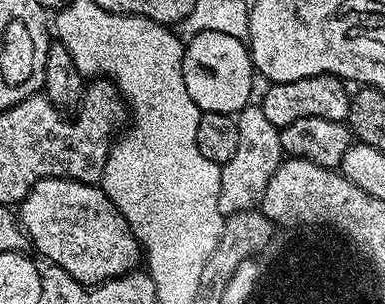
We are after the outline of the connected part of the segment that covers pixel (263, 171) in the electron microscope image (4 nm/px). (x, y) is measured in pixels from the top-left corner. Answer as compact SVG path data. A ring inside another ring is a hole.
M248 105L237 115L237 153L229 157L229 161L219 168L221 173L221 189L219 190L219 208L226 217L233 213L241 213L258 208L263 202L263 194L271 180L271 174L282 165L284 161L283 146L279 136L279 128L273 125L273 121L265 118L262 106Z

